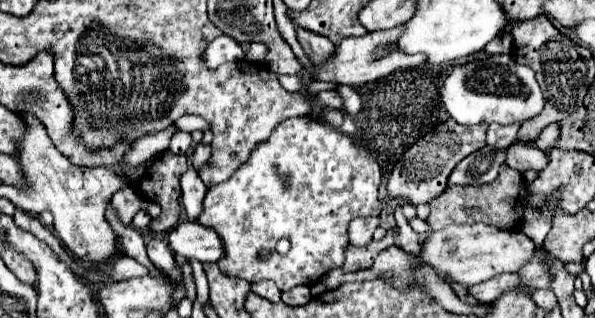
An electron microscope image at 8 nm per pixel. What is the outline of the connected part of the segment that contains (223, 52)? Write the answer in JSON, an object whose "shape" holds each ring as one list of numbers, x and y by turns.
{"shape":[[225,35,213,39,203,53,205,53,203,59,205,59,205,67,207,67,207,69,217,69,217,67,223,65,223,63,243,59,243,49,241,49,241,45,239,45,235,39,225,37]]}

